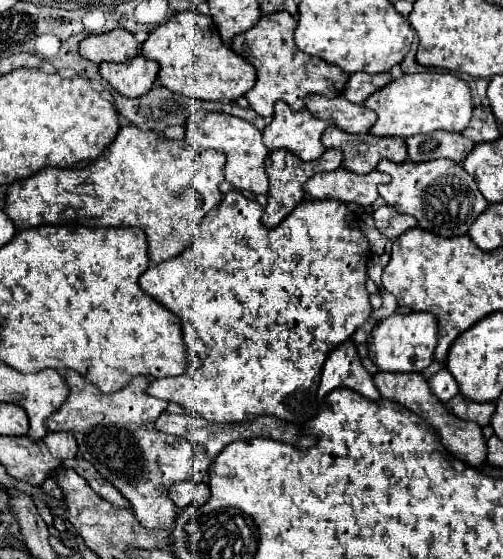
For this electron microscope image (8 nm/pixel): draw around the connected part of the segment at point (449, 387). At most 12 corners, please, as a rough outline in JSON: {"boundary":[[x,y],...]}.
{"boundary":[[445,369],[429,379],[431,393],[443,403],[459,393]]}

